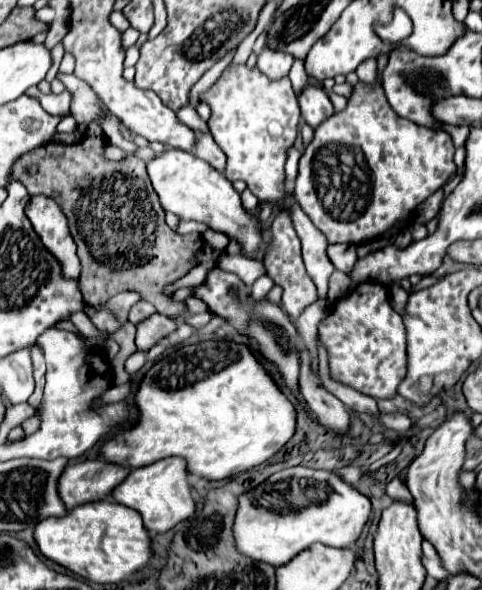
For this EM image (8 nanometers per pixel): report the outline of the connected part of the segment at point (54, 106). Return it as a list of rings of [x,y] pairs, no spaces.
[[[30,88],[26,94],[34,96],[40,100],[42,108],[52,114],[52,116],[68,116],[70,114],[70,104],[72,104],[72,94],[68,90],[64,90],[62,94],[42,94],[38,88]]]

